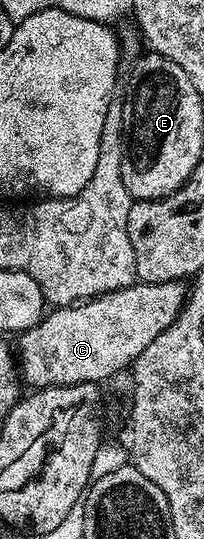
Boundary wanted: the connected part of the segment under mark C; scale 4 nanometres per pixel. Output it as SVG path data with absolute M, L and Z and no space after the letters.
M143 281L99 297L91 296L89 301L63 304L63 309L51 308L31 329L17 334L16 360L23 382L34 389L89 381L103 383L121 369L129 370L144 347L160 331L172 327L187 296L187 286L181 281Z

